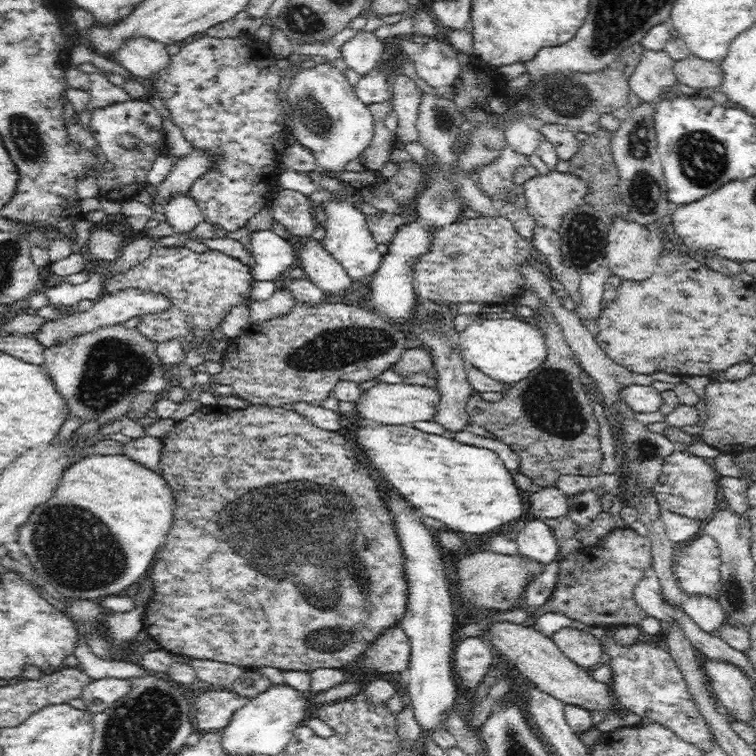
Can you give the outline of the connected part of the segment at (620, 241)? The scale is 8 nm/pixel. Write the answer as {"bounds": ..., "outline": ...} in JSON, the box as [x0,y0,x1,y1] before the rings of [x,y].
{"bounds":[605,215,666,282],"outline":[[[616,215],[609,224],[605,264],[611,270],[611,274],[617,276],[620,280],[640,282],[653,273],[657,258],[666,246],[663,240],[658,237],[656,227],[642,226],[637,222],[622,219]]]}

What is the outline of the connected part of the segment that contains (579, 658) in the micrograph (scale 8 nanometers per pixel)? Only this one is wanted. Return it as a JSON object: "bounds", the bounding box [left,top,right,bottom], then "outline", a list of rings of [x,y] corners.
{"bounds":[551,627,604,668],"outline":[[[564,627],[551,638],[570,660],[585,668],[600,662],[604,653],[596,636],[578,628]]]}

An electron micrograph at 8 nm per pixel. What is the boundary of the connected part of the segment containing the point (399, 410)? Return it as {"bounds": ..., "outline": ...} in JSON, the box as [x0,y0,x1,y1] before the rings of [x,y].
{"bounds":[355,383,440,425],"outline":[[[377,383],[360,394],[355,408],[362,418],[369,418],[382,425],[404,425],[420,420],[433,420],[438,412],[440,393],[436,387],[413,385],[412,383]]]}

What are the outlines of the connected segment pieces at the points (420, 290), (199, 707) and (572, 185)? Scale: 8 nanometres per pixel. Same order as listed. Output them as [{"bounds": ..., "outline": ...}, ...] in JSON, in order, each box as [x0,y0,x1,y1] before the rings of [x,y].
[{"bounds":[414,216,535,306],"outline":[[[500,216],[460,217],[452,224],[432,230],[432,246],[428,252],[414,264],[414,291],[417,302],[434,301],[438,304],[457,306],[466,302],[485,305],[511,305],[526,289],[524,275],[520,273],[522,264],[529,264],[535,257],[532,239],[520,236],[512,221]]]},{"bounds":[192,688,248,733],"outline":[[[229,688],[208,690],[192,697],[195,730],[199,733],[220,731],[248,700]]]},{"bounds":[521,171,593,230],"outline":[[[571,171],[548,172],[546,175],[536,175],[525,181],[521,186],[526,199],[527,211],[534,217],[535,226],[559,230],[562,219],[567,212],[585,203],[585,196],[593,184],[574,176]]]}]

